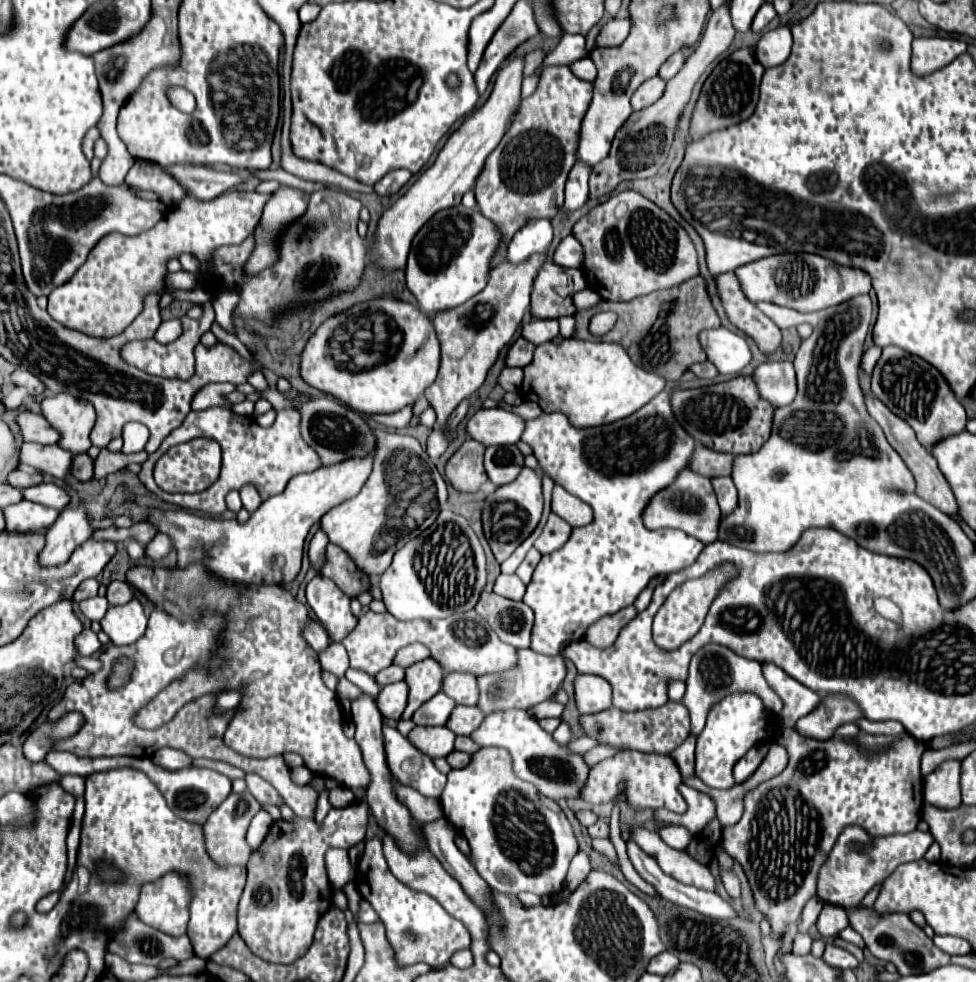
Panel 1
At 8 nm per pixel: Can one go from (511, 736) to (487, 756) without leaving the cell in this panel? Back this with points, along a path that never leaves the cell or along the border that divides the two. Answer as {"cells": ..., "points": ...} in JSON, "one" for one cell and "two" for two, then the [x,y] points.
{"cells":"two","points":[[481,747],[506,749],[512,758],[514,775],[518,779],[534,785],[541,796],[557,802]]}

